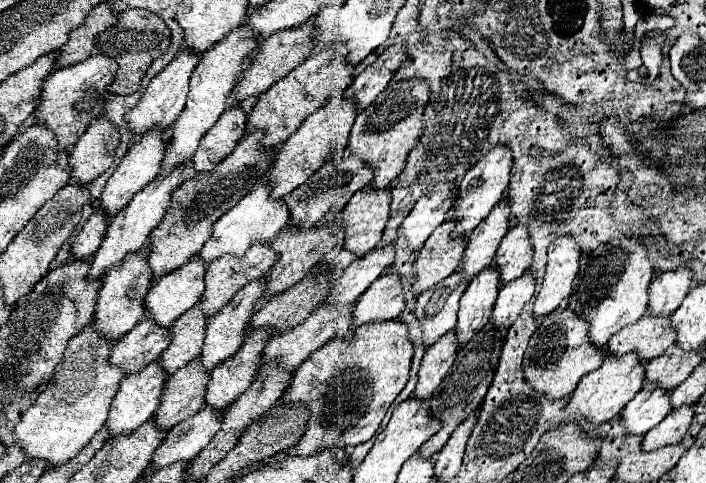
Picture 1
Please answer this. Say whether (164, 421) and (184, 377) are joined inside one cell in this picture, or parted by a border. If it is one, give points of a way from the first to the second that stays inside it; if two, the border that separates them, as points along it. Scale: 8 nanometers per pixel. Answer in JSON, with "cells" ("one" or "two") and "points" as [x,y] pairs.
{"cells":"one","points":[[179,405]]}

